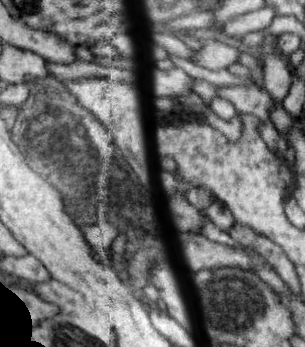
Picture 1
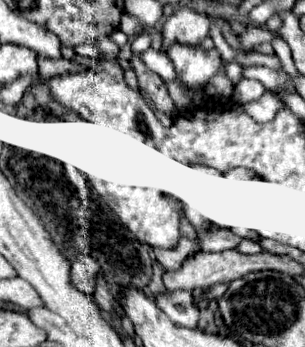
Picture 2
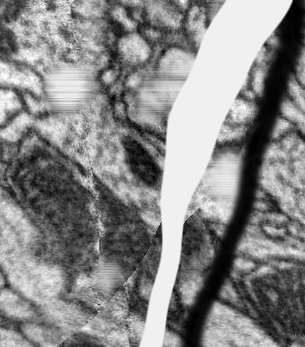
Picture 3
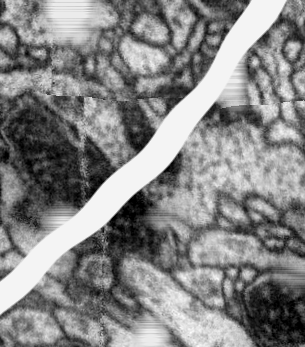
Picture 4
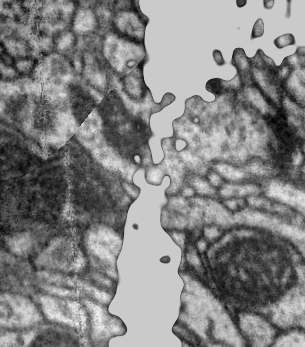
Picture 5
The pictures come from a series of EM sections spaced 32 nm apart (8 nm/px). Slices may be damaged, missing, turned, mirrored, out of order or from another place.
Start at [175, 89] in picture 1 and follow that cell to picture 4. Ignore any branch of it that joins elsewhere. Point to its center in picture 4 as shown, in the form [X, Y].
[145, 60]

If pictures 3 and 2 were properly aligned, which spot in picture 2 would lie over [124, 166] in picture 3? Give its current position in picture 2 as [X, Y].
[128, 124]

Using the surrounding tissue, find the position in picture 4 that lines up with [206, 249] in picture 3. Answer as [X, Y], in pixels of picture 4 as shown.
[169, 248]

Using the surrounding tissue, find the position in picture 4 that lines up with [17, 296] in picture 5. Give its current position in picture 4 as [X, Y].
[44, 314]

